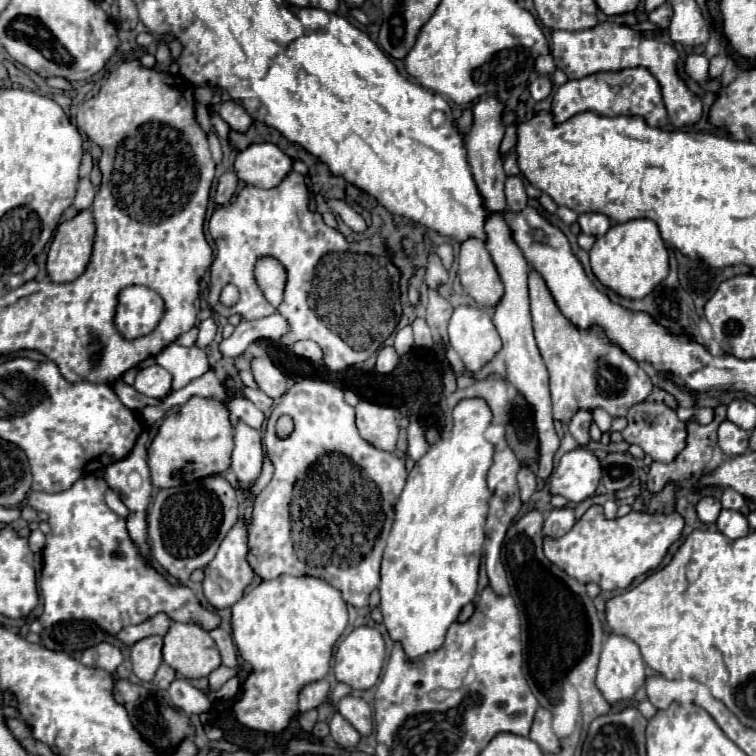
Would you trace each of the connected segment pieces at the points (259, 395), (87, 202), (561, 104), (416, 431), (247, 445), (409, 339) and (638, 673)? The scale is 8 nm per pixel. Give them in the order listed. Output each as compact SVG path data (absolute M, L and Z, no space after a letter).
M243 388L243 394L259 408L259 410L263 410L263 412L269 412L271 410L271 406L273 406L273 400L265 394L265 392L261 392L261 390L253 390L253 388Z
M85 176L85 178L81 178L81 182L79 182L77 196L75 196L73 204L71 204L71 210L81 212L81 210L85 210L85 208L91 208L93 198L95 198L95 188L93 188L91 180Z
M643 66L625 68L617 72L597 72L581 80L569 80L557 88L551 110L553 110L555 122L565 122L567 118L579 112L593 110L601 116L621 116L621 114L641 116L647 120L649 126L657 126L657 128L665 128L669 124L667 110L661 98L661 86L657 78L653 78L653 74L649 74L649 70L645 70Z
M411 422L409 428L407 428L407 436L409 436L409 448L407 448L407 454L413 458L413 460L419 460L427 450L429 450L429 442L425 438L425 430L421 428L419 422Z
M235 424L235 450L231 456L231 470L239 482L255 482L263 466L263 448L261 434L247 424Z
M405 326L405 328L401 328L397 332L393 346L395 346L395 350L397 350L399 356L407 354L413 348L413 332L411 332L411 326Z
M611 634L605 642L595 682L609 704L631 700L645 684L645 662L639 646L627 636Z

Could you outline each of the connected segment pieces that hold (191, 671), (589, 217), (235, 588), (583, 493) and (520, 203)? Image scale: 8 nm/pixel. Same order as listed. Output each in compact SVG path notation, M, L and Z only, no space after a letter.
M173 622L163 636L163 662L183 678L201 678L221 664L221 656L207 630L191 622Z
M581 214L579 216L579 226L583 234L591 234L591 236L601 236L609 230L611 222L605 214Z
M239 520L223 538L217 556L205 566L205 580L203 580L203 594L207 598L207 602L211 604L211 608L215 610L223 610L233 606L245 592L247 584L253 580L253 570L247 564L247 528L245 522Z
M579 446L579 448L561 456L559 466L555 468L555 472L551 474L549 480L551 480L551 494L561 494L569 502L581 502L581 500L595 494L599 480L601 480L601 462L591 450Z
M507 178L505 182L505 196L507 196L507 210L517 214L527 208L527 192L521 178Z

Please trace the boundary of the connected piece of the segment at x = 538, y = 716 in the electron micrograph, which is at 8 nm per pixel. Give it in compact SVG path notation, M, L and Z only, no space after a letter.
M537 708L529 738L537 742L543 752L559 752L559 738L551 728L551 712L547 708Z

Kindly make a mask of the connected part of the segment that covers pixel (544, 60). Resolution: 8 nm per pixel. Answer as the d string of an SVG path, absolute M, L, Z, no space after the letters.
M547 54L547 56L539 56L539 58L535 60L535 70L537 70L539 74L551 76L551 74L557 70L557 66L555 66L555 62L553 62L553 56L551 56L551 54Z

